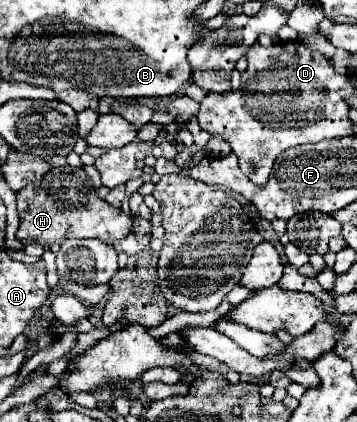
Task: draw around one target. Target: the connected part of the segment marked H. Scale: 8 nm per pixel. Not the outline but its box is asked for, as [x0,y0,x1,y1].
[17,168,135,244]

